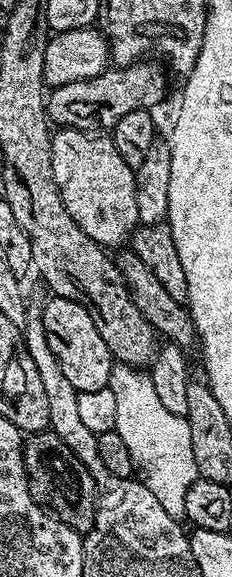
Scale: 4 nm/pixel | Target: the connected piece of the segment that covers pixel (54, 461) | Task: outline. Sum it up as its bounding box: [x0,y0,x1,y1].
[24,431,96,535]

